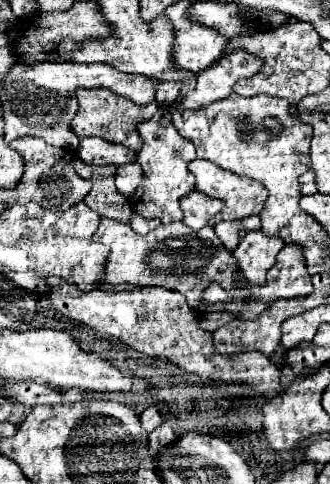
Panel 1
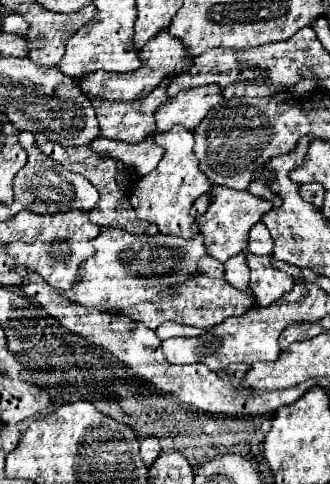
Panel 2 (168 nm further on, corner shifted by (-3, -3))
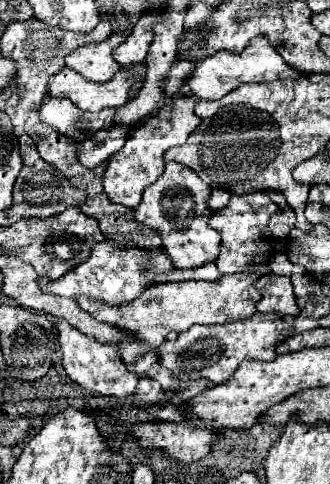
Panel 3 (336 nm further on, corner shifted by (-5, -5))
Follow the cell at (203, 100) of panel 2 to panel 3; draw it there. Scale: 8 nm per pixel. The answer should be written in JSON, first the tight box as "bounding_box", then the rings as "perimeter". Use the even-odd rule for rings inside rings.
{"bounding_box":[102,97,200,209],"perimeter":[[[184,97],[184,101],[180,101],[180,105],[172,109],[172,113],[168,113],[168,117],[160,117],[160,121],[148,121],[148,125],[142,125],[140,129],[134,129],[130,133],[124,149],[108,159],[108,167],[102,175],[104,193],[108,195],[110,201],[120,203],[128,209],[136,209],[140,205],[142,191],[164,173],[166,165],[164,153],[170,147],[182,145],[192,133],[192,129],[196,129],[196,125],[200,123],[198,117],[192,113],[192,109],[194,109],[194,97]]]}

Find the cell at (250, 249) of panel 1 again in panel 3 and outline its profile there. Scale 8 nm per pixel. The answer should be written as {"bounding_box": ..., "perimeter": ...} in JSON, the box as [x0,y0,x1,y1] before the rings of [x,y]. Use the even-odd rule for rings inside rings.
{"bounding_box":[256,275,298,315],"perimeter":[[[264,275],[256,281],[256,287],[262,293],[256,309],[260,313],[276,313],[276,315],[298,315],[298,303],[294,295],[294,287],[290,277],[280,275]]]}

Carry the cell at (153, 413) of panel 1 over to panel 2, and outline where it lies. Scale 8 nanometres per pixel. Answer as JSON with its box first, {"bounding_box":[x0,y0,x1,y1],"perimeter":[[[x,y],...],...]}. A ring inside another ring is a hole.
{"bounding_box":[140,435,160,467],"perimeter":[[[148,435],[140,441],[140,457],[146,463],[146,467],[150,467],[150,463],[160,455],[160,437],[156,435]]]}

